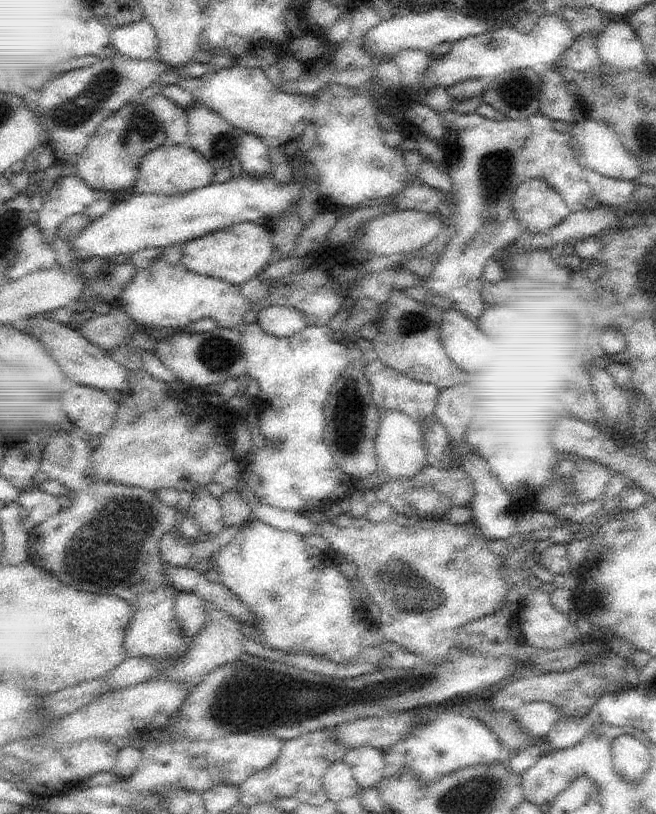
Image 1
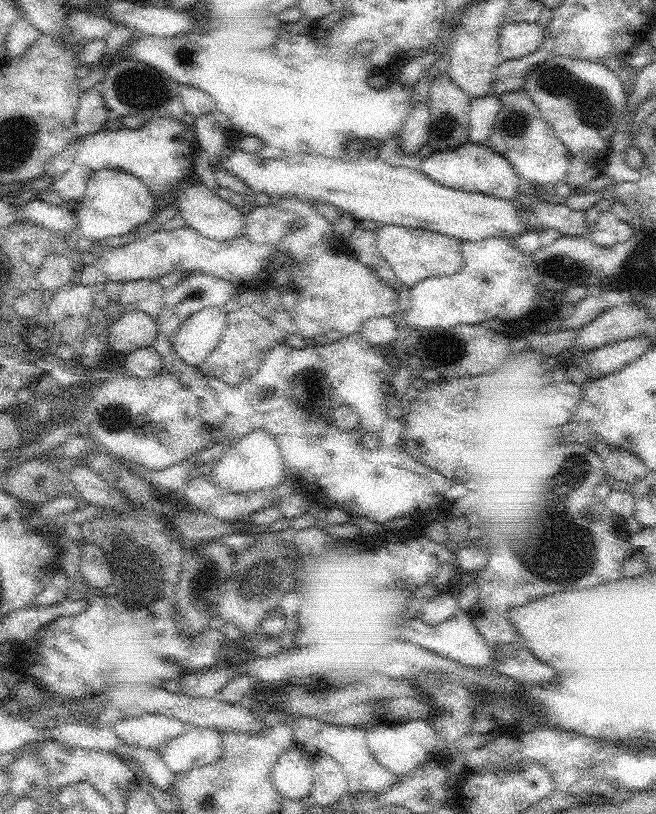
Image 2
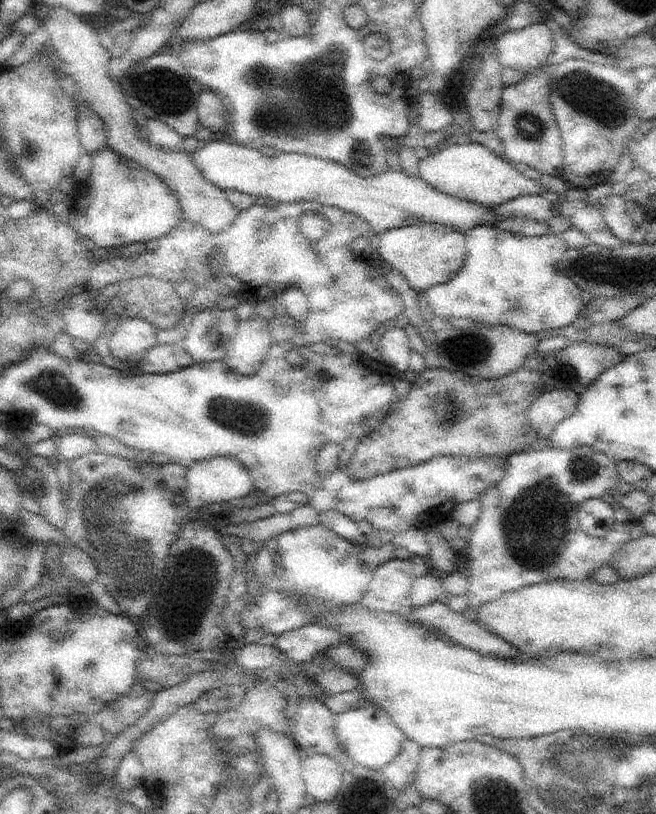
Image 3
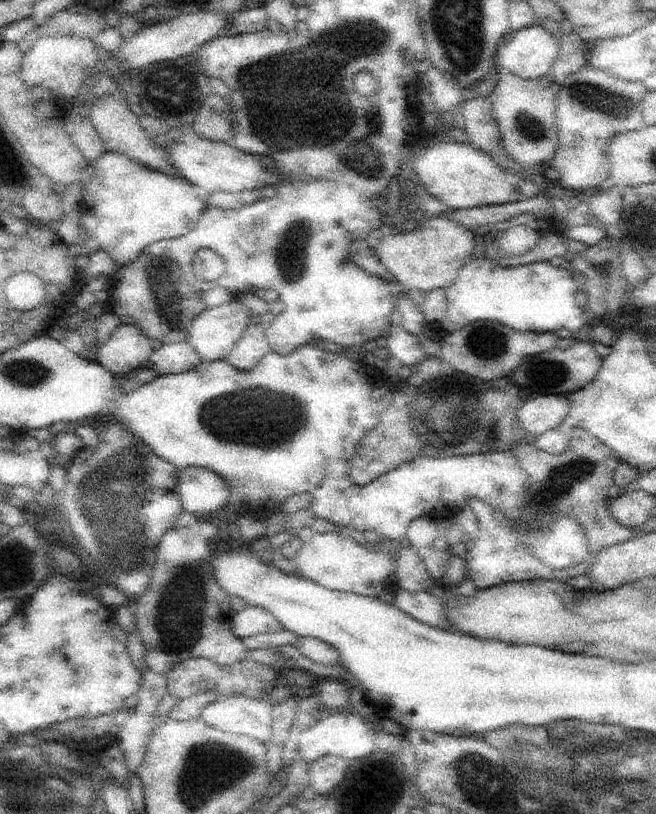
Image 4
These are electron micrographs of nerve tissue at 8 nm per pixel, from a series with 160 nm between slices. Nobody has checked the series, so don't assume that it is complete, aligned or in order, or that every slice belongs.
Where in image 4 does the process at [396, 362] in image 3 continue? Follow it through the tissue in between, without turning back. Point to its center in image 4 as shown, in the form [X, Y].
[409, 349]

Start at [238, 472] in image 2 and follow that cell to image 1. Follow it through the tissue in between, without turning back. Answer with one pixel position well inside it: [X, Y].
[399, 452]

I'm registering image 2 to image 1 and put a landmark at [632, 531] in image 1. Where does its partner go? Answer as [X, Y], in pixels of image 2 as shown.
[31, 533]

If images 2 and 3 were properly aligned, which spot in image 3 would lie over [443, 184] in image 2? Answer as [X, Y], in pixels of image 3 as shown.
[451, 186]

